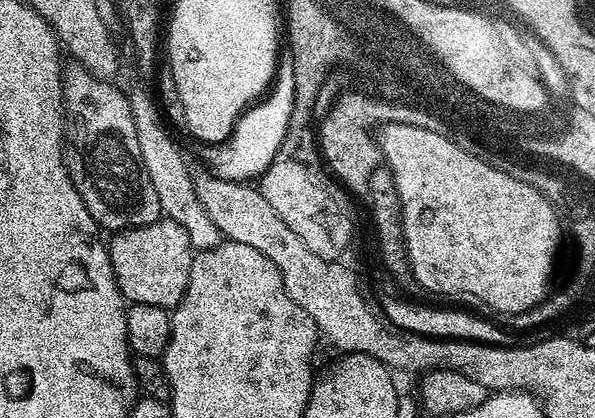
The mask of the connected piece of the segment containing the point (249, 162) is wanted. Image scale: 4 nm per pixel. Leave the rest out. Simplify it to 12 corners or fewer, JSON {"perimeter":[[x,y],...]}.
{"perimeter":[[283,53],[264,99],[228,140],[189,139],[186,150],[224,181],[269,168],[294,106],[294,68]]}

